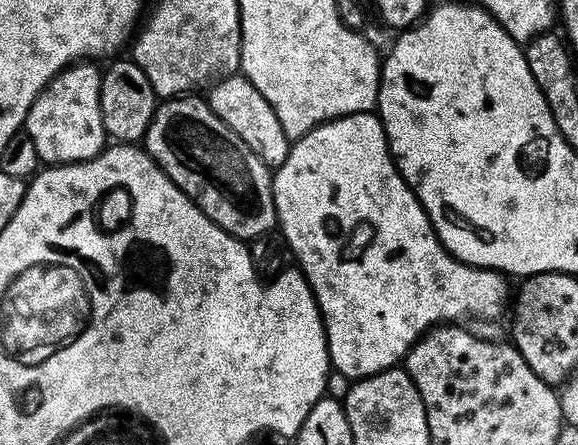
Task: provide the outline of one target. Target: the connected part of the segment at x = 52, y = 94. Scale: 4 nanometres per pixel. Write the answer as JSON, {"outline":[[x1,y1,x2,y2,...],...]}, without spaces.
{"outline":[[77,62,70,68,64,68,38,94,34,106,30,106,28,116,24,120,23,131,30,134,34,147,38,150,41,165,81,164,83,160,94,158,106,147,106,133,100,109,101,69,92,62]]}

